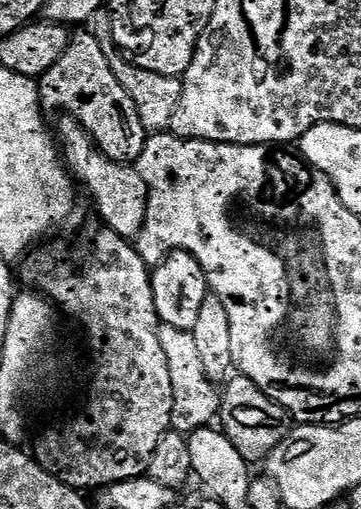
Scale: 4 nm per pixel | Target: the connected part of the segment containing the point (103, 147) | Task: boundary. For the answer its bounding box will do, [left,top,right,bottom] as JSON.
[39,30,147,165]

